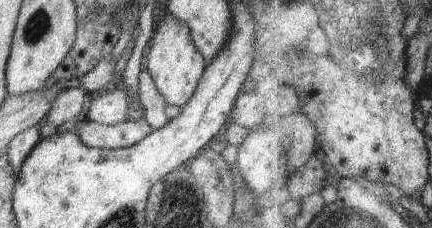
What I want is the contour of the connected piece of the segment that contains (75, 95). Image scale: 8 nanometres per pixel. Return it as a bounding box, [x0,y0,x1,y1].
[47,88,84,128]

